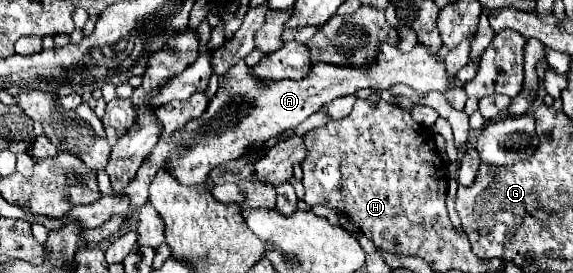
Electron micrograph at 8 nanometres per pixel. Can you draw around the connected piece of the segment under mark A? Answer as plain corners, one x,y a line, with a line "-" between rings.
381,45
373,65
367,63
365,67
337,67
331,63
315,63
309,75
299,81
283,79
265,85
255,83
249,75
245,61
241,61
223,75
217,95
209,101
209,107
201,117
189,121
183,129
175,131
169,139
161,139
153,147
133,181
129,181
129,185
125,187
125,191
119,193
119,197
129,197
133,209
145,205
149,197
149,185
155,173
163,167
185,185
203,183
209,171
217,165
243,157
249,147
259,147
261,143
283,133
285,129
295,129
311,113
319,111
325,103
357,93
359,89
389,89
395,83
405,83
411,85
419,95
425,95
429,91
443,93
449,81
451,79
445,73
443,61
439,61
437,55
429,53
421,45
415,45
415,49
409,53
401,53
391,45

